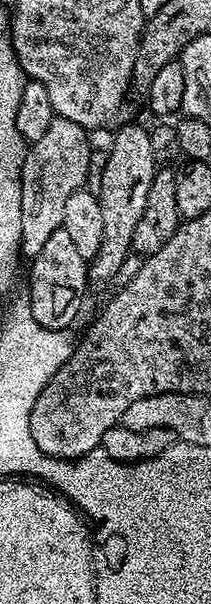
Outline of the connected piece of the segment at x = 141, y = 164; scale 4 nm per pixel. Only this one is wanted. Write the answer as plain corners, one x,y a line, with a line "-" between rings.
127,125
115,137
103,174
99,177
97,196
101,203
101,216
105,222
105,235
97,255
89,263
89,277
92,282
112,281
119,276
121,263
132,252
131,240
141,211
145,211
145,199
149,199
149,183
153,183
157,172
155,165
155,145
151,137
139,125

